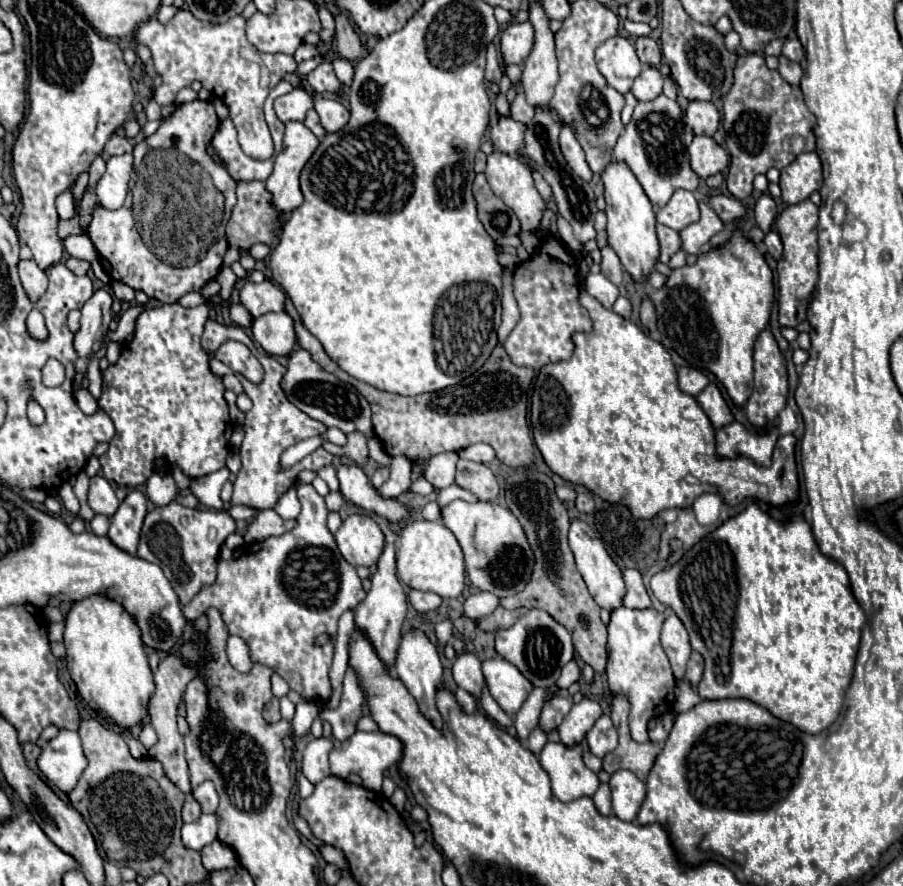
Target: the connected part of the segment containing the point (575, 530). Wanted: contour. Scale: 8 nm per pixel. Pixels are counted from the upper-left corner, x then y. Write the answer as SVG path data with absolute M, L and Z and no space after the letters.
M580 518L572 520L570 522L570 534L568 534L568 542L570 542L570 548L574 552L574 558L576 558L576 568L578 572L582 574L592 598L596 600L596 604L600 608L606 608L608 612L612 612L614 608L620 608L620 598L624 596L624 580L622 580L622 572L618 568L618 564L614 562L600 562L600 560L606 560L610 558L610 554L606 552L604 544L600 542L600 538L596 536L596 532L586 524L582 522Z

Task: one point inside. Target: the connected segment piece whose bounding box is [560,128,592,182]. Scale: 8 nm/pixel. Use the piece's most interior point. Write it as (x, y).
(571, 150)

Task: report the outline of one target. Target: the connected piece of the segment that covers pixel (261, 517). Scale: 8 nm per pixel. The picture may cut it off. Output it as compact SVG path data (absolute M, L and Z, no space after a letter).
M264 510L264 512L258 512L254 522L248 526L244 540L246 542L250 542L250 540L260 542L270 536L280 536L280 534L292 530L294 526L296 526L296 520L284 520L274 510Z

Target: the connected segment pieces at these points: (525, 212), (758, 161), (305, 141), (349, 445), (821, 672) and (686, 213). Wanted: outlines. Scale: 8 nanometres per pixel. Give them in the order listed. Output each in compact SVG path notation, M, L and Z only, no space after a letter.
M494 150L494 152L488 156L488 164L486 164L484 174L486 174L488 184L492 186L494 194L496 194L508 208L512 208L512 212L518 216L522 230L526 230L526 232L538 232L538 230L540 230L542 214L544 214L544 210L546 210L546 204L544 204L542 196L538 194L538 190L536 190L536 186L534 186L534 180L532 180L532 174L530 174L528 164L526 164L522 158L518 158L518 156L510 156L510 154L504 154L504 152Z
M740 54L734 68L734 84L724 96L724 130L730 150L730 172L726 178L734 198L744 200L752 194L756 174L766 174L770 168L782 170L798 154L812 152L816 118L808 112L802 90L782 80L778 70L770 70L760 54Z
M286 122L286 132L284 132L284 148L282 152L276 156L276 164L274 164L274 172L272 176L266 180L266 190L272 196L272 204L280 214L280 220L284 222L286 216L298 208L302 204L302 192L300 192L300 184L298 184L298 176L300 170L304 168L304 164L310 160L310 156L314 154L314 150L318 148L318 138L302 124L302 122Z
M358 434L352 438L348 438L348 442L344 446L336 446L336 444L326 442L324 448L334 456L346 456L356 464L362 464L362 460L364 460L364 464L366 464L368 462L368 438L364 434Z
M752 504L744 512L740 512L738 516L726 520L712 534L702 538L672 568L654 574L650 580L650 588L652 588L654 596L664 606L670 606L676 612L676 616L680 616L680 620L684 620L684 626L688 628L688 634L690 634L692 648L704 656L704 662L706 662L704 676L698 684L698 694L704 700L746 698L746 700L752 700L752 702L760 704L762 708L770 710L776 718L790 722L808 734L818 734L818 732L826 730L838 718L842 704L844 704L844 694L846 694L850 680L852 680L852 674L854 674L854 662L856 662L860 634L862 634L862 628L866 622L866 614L852 594L850 578L848 578L844 566L820 552L820 548L814 540L814 534L812 534L812 526L806 522L806 518L802 514L792 512L790 516L784 516L784 520L776 520L766 510L762 510L760 506Z
M676 190L670 198L670 202L656 212L656 220L676 232L686 228L688 224L696 222L700 218L698 200L688 190Z

